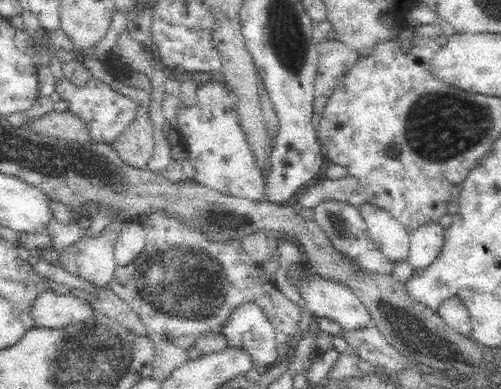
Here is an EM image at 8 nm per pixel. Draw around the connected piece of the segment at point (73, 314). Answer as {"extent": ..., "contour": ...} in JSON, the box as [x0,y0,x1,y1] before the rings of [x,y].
{"extent":[28,288,94,328],"contour":[[[51,288],[38,294],[28,314],[35,328],[59,328],[94,316],[88,299],[79,299],[68,291]]]}

